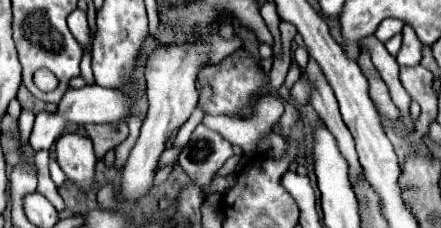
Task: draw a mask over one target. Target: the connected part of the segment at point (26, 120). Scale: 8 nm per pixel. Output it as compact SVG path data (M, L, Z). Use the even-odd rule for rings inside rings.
M22 108L22 114L20 114L20 132L22 132L22 138L28 140L30 136L30 130L32 130L32 124L34 124L34 112L32 110L26 110Z

